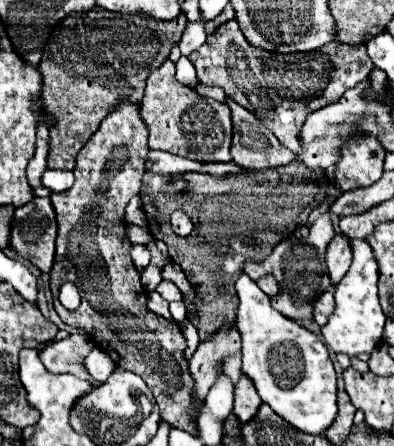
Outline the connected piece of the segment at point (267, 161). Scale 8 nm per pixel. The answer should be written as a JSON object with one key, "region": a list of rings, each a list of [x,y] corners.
{"region":[[[226,100],[232,110],[232,160],[246,170],[264,170],[290,164],[294,152],[282,148],[276,136],[262,122],[234,100]]]}

